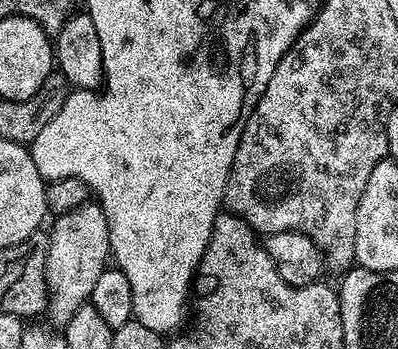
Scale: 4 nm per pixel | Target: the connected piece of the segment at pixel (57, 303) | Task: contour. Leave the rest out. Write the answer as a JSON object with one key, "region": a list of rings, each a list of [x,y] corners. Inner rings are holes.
{"region":[[[93,199],[75,207],[75,211],[60,214],[54,221],[57,222],[53,229],[48,230],[49,246],[45,260],[45,278],[49,284],[47,321],[50,326],[63,327],[71,323],[71,315],[75,315],[75,311],[89,301],[99,275],[103,275],[110,264],[109,228],[107,215]]]}

